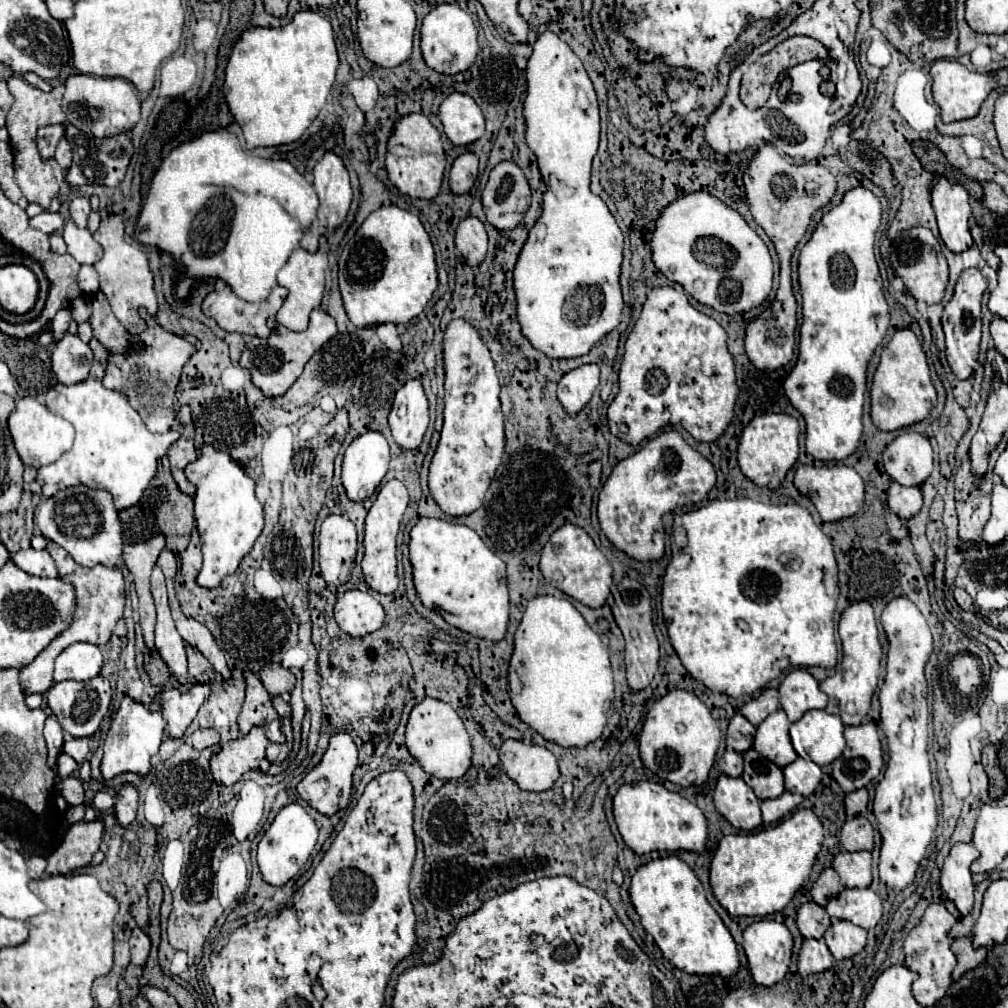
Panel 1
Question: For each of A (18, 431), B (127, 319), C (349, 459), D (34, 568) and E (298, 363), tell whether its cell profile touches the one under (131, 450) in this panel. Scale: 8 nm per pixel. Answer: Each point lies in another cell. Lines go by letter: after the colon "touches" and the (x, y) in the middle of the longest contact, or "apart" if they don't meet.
A: touches (73, 433)
B: apart
C: apart
D: apart
E: apart

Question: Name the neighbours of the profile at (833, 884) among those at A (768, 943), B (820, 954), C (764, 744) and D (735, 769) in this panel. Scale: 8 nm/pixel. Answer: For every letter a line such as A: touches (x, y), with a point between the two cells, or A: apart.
A: apart
B: apart
C: apart
D: apart

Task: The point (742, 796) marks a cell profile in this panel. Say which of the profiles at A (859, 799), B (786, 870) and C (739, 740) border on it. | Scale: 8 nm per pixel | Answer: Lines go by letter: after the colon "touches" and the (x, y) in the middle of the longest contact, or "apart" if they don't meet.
A: apart
B: touches (751, 831)
C: apart

